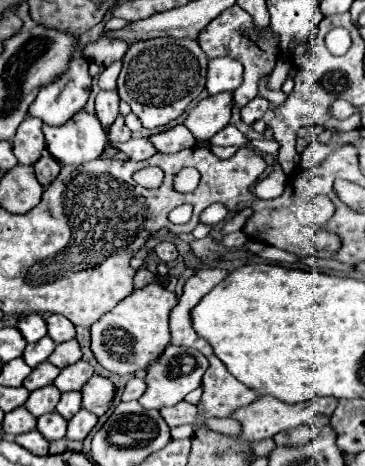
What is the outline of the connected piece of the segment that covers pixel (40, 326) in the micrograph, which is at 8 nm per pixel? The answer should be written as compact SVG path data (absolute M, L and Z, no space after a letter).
M28 314L18 320L18 330L26 338L26 342L36 342L46 336L46 320L40 314Z

